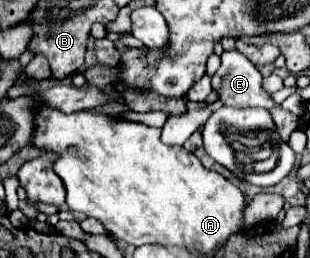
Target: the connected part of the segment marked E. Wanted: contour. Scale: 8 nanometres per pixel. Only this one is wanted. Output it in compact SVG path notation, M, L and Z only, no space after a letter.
M225 51L221 55L221 67L211 77L217 101L227 107L261 107L271 111L275 101L263 89L263 75L257 67L239 51Z

